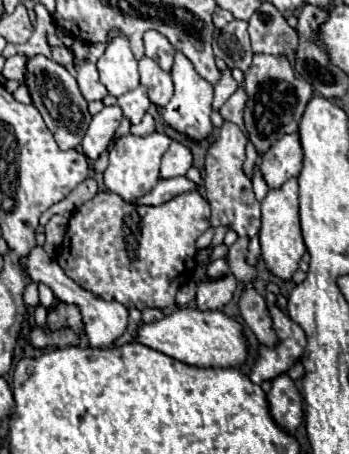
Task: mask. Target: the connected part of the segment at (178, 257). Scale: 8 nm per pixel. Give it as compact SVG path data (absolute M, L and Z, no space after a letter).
M98 192L70 216L68 230L56 250L56 262L80 288L102 300L116 300L126 308L168 308L174 306L176 290L194 276L196 238L210 228L210 206L198 192L186 192L160 206L140 206L118 198L118 194Z

